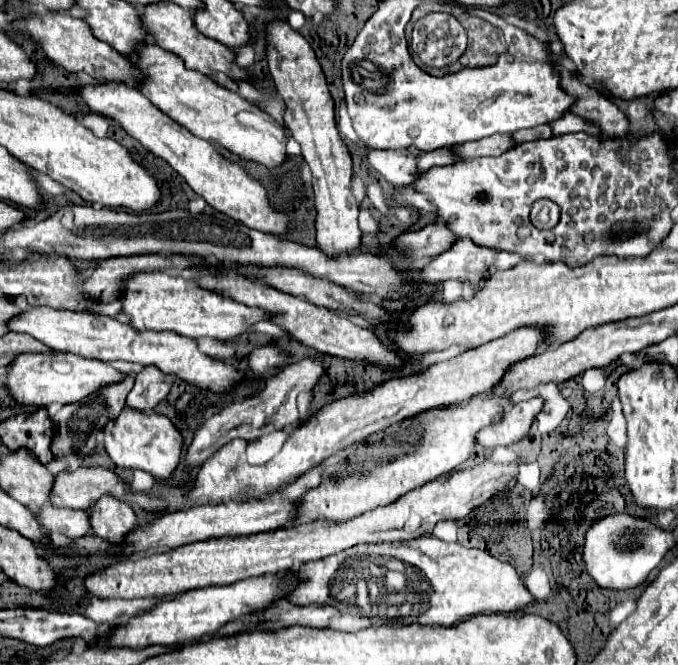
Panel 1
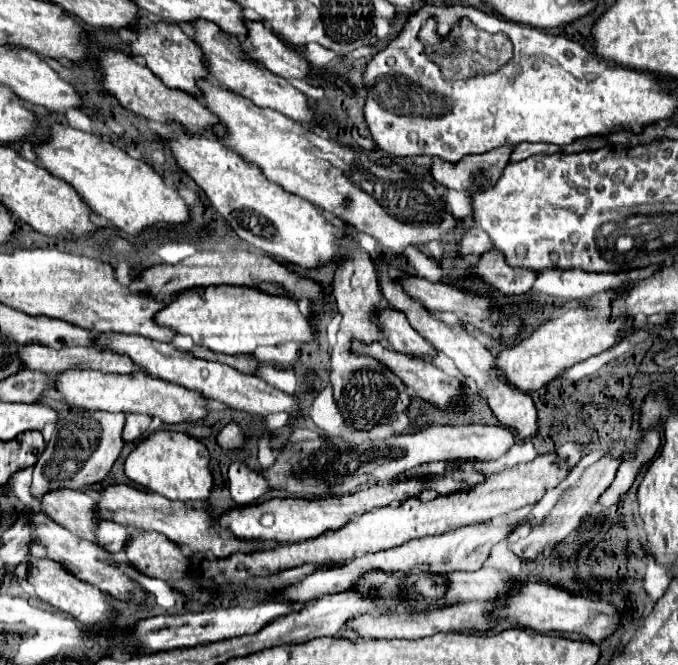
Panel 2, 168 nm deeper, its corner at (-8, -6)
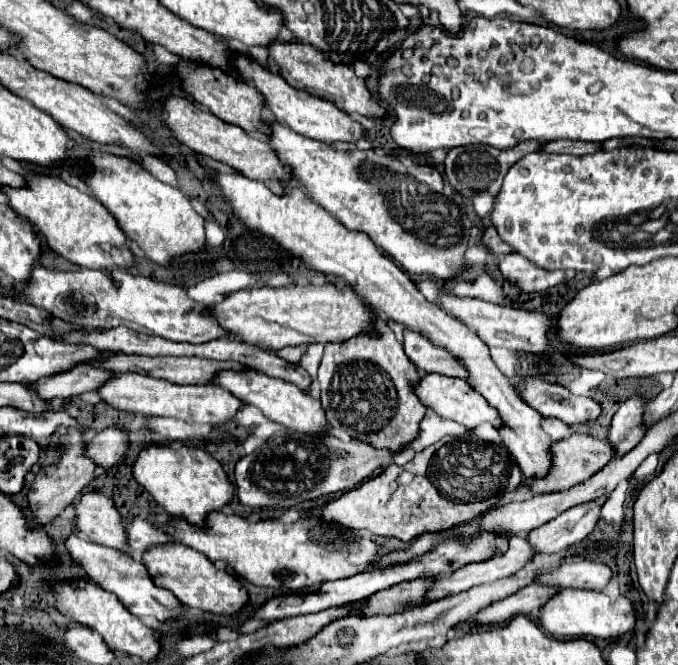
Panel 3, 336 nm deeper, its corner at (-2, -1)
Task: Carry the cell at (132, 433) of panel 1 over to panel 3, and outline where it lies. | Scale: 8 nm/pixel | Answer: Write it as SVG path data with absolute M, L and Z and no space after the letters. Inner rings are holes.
M173 443L169 447L145 447L133 465L133 477L151 493L157 505L167 509L169 515L185 519L195 527L205 527L207 515L221 511L235 497L235 485L229 481L219 461L203 449L187 447L183 443Z

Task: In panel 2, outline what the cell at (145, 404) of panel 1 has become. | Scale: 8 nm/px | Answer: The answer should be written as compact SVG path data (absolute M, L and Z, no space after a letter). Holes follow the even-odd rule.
M127 414L127 422L125 422L125 428L123 428L123 438L125 442L133 442L137 440L139 436L143 436L151 424L151 416L143 416L143 414Z

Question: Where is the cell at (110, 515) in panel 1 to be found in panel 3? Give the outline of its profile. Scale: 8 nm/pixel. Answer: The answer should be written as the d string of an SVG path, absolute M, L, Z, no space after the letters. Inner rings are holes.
M171 543L169 547L153 547L153 551L147 551L143 555L143 563L151 579L159 587L171 591L187 607L197 607L201 611L231 617L237 615L249 601L247 589L231 573L217 569L203 553L181 543Z

